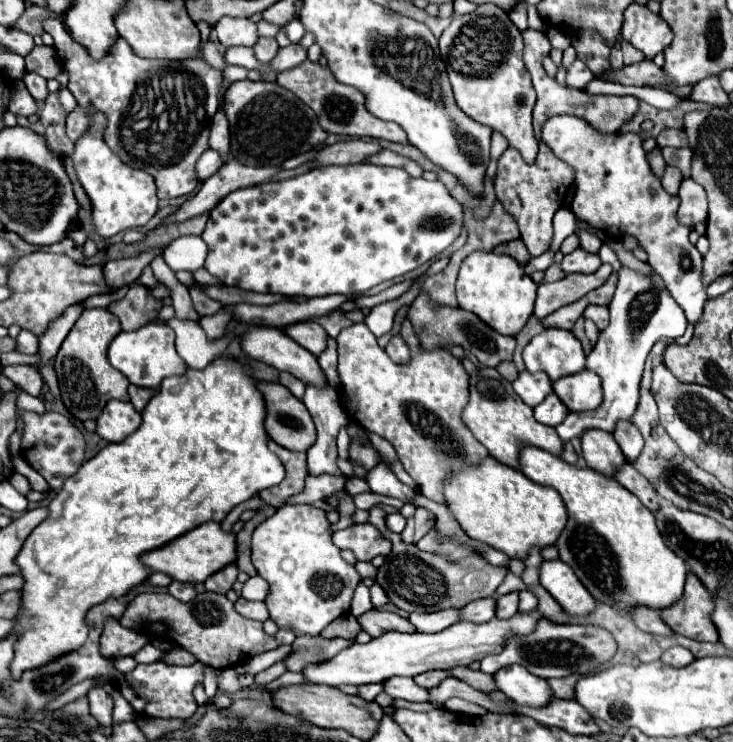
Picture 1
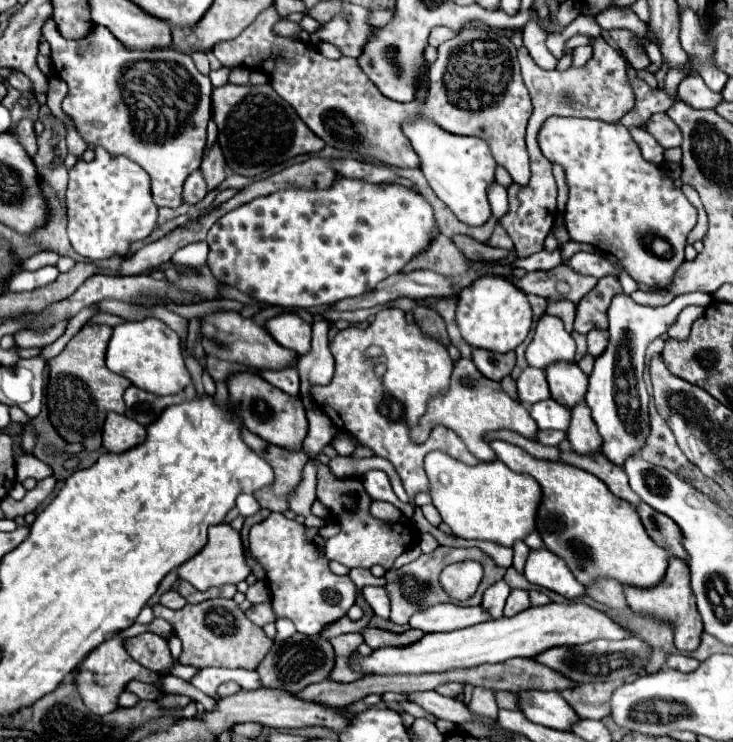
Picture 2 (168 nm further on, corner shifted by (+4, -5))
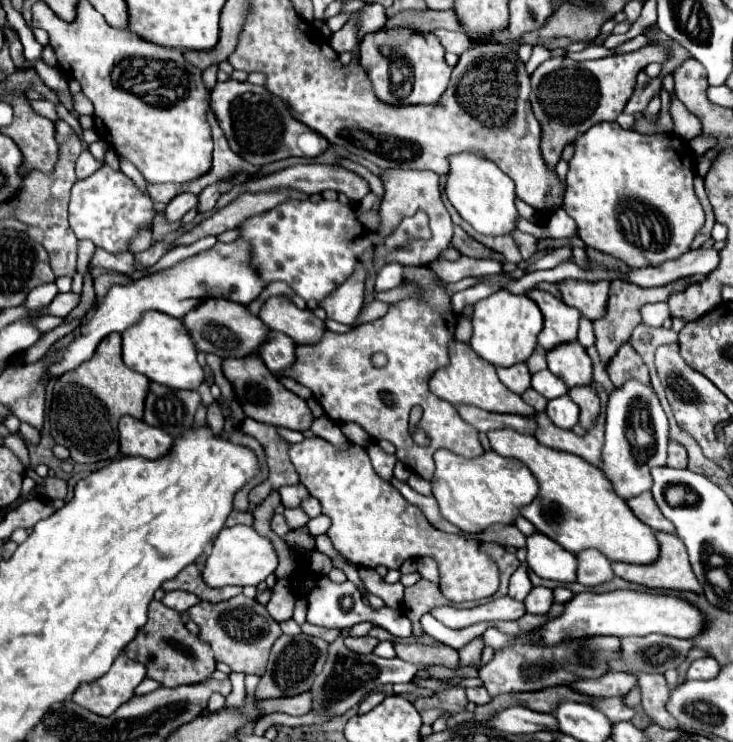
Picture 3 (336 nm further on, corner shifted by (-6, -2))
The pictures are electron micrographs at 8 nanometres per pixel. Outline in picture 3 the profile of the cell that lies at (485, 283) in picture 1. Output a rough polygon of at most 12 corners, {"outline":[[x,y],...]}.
{"outline":[[528,297],[474,305],[472,349],[494,367],[526,361],[542,331]]}

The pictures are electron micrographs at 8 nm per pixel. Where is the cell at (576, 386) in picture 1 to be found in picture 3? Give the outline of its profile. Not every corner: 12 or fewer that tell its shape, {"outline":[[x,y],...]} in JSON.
{"outline":[[578,341],[550,349],[548,369],[568,387],[592,383],[592,361]]}

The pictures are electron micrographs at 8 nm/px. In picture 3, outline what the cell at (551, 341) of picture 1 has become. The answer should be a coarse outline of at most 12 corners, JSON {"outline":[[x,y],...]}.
{"outline":[[530,289],[544,315],[538,343],[550,351],[574,341],[580,313],[562,299]]}

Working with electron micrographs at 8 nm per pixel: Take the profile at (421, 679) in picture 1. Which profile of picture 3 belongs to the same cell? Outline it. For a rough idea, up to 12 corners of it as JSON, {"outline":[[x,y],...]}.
{"outline":[[484,687],[466,689],[468,699],[476,705],[492,701]]}

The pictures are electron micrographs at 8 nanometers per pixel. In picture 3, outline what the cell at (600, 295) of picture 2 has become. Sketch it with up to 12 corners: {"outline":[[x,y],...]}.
{"outline":[[686,279],[644,289],[628,281],[610,285],[610,305],[594,323],[602,365],[640,323],[640,307],[668,301]]}

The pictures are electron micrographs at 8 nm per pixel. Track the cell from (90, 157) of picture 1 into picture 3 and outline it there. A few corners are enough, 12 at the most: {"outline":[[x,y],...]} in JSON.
{"outline":[[102,165],[76,181],[70,227],[128,251],[156,215],[150,195]]}

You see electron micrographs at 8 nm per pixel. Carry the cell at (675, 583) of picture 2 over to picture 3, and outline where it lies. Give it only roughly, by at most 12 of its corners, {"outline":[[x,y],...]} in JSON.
{"outline":[[654,533],[660,555],[650,565],[612,563],[612,571],[650,589],[702,593],[686,547]]}

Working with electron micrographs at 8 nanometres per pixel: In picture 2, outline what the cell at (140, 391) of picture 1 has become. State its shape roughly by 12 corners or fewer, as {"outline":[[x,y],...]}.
{"outline":[[136,386],[124,392],[126,414],[142,426],[182,396],[156,396]]}

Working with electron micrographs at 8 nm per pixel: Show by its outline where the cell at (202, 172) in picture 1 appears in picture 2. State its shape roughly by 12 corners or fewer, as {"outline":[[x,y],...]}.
{"outline":[[202,170],[184,182],[184,202],[196,204],[206,196]]}

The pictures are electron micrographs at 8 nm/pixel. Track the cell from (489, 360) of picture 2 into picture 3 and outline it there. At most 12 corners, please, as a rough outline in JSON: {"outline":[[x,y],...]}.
{"outline":[[526,363],[496,369],[510,391],[522,395],[530,389]]}

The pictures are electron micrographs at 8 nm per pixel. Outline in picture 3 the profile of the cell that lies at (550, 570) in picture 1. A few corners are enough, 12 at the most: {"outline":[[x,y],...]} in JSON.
{"outline":[[540,531],[526,537],[528,567],[544,579],[576,581],[576,557]]}

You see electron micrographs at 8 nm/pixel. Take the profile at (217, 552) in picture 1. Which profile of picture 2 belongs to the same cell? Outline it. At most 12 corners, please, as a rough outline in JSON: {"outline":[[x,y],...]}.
{"outline":[[208,528],[206,546],[176,568],[198,590],[250,574],[240,534]]}

